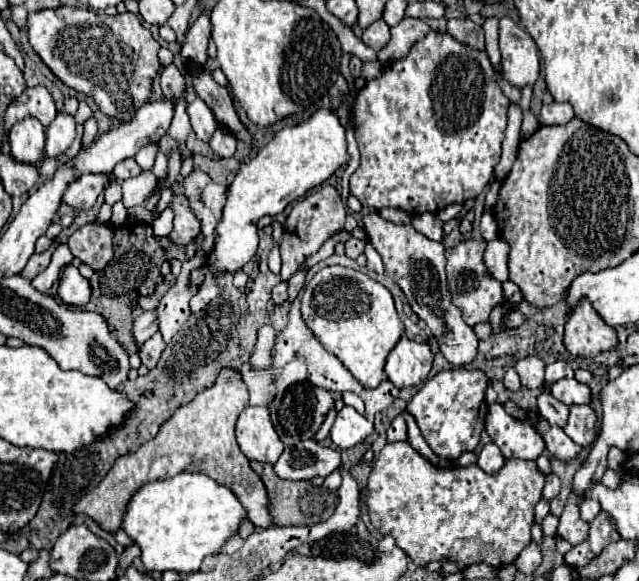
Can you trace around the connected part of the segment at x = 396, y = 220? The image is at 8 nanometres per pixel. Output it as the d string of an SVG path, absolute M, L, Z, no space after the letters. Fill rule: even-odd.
M382 208L380 216L392 224L410 224L412 216L400 208Z

